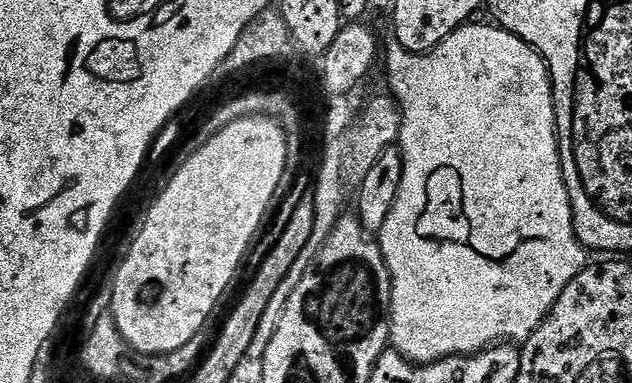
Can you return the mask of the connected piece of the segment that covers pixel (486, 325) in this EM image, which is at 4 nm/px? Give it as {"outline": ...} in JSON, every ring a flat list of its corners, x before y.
{"outline":[[474,23,463,24,430,52,409,52,396,42,391,43,391,48,384,52,386,76,390,79,389,91,397,100,398,110,402,114,396,144,402,149,404,178,400,178,400,194,396,194,396,203,392,205,392,211,388,213,388,219,384,221,376,239,382,247,392,282,390,342,393,351,415,364,431,364,446,356,481,352,499,342,526,341,554,309,568,282,584,271,588,263,588,249,579,242,574,229,572,202,562,173,554,113,554,88,550,84,550,69,546,66,546,60,536,49,528,46,528,42,499,28,497,24]]}

